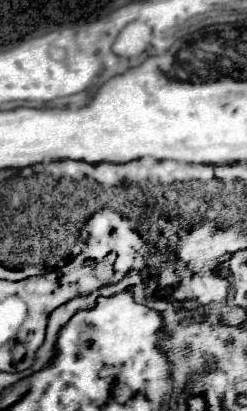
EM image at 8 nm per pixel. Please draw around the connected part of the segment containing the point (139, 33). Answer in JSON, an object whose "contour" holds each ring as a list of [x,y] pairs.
{"contour":[[[130,22],[130,26],[126,26],[116,38],[112,52],[116,56],[134,58],[140,56],[150,46],[150,40],[152,40],[152,30],[144,22]]]}

